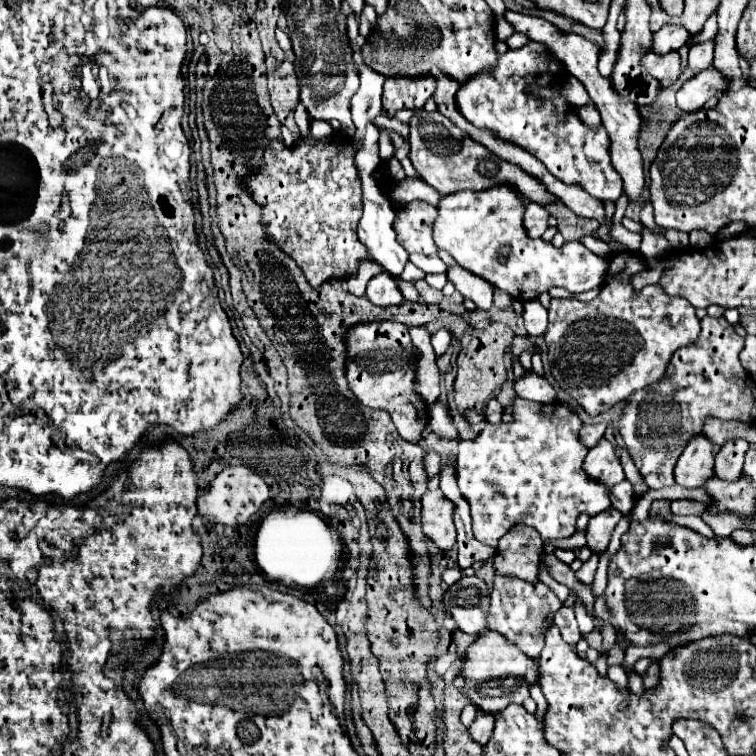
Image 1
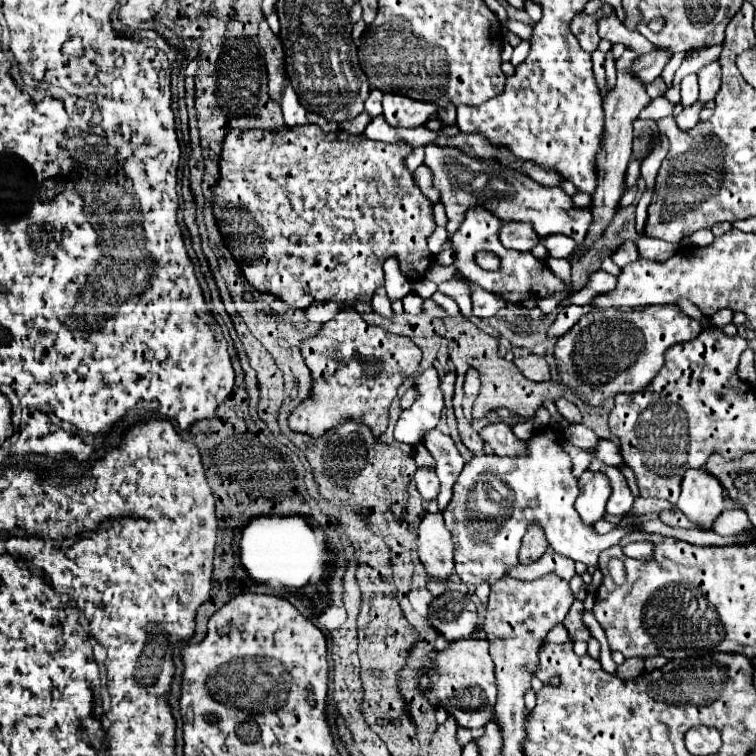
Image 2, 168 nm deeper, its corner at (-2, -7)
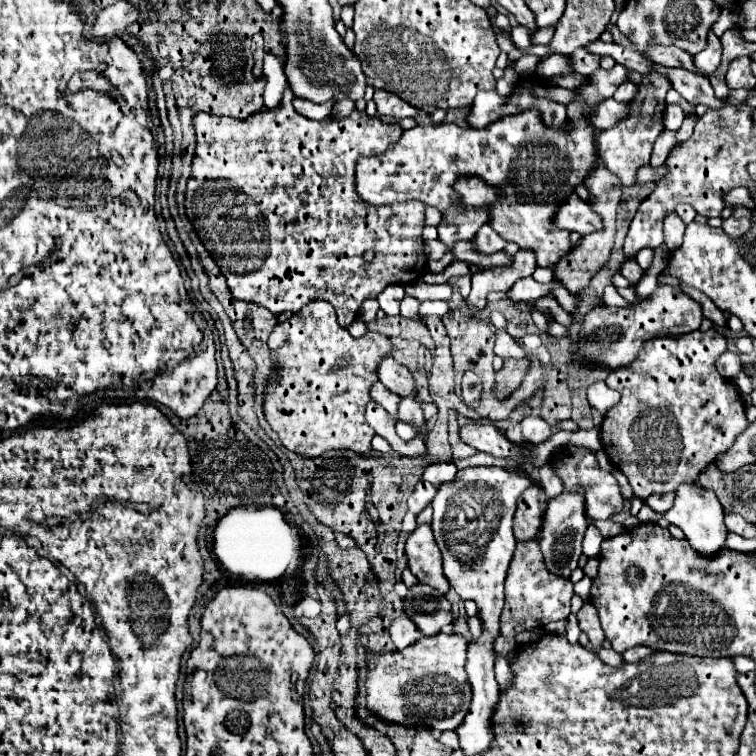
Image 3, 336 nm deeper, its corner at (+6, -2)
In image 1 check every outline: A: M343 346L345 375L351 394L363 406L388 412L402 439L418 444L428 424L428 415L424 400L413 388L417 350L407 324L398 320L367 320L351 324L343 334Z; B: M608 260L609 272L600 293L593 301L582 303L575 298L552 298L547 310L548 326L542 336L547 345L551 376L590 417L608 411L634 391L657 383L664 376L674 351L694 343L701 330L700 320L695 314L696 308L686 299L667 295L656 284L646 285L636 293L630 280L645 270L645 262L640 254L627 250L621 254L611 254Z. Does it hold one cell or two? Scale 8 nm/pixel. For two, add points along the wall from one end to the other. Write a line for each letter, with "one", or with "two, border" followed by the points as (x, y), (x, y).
A: one
B: one

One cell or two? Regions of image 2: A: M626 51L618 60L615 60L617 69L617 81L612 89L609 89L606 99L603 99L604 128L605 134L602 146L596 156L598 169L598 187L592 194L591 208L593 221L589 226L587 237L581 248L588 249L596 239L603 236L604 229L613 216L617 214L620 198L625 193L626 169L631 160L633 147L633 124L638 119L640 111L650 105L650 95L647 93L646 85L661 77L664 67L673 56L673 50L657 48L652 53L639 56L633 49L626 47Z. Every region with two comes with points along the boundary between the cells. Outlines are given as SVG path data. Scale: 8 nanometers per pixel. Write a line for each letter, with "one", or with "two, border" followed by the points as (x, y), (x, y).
A: two, border (639, 56), (630, 70), (641, 81), (647, 83)

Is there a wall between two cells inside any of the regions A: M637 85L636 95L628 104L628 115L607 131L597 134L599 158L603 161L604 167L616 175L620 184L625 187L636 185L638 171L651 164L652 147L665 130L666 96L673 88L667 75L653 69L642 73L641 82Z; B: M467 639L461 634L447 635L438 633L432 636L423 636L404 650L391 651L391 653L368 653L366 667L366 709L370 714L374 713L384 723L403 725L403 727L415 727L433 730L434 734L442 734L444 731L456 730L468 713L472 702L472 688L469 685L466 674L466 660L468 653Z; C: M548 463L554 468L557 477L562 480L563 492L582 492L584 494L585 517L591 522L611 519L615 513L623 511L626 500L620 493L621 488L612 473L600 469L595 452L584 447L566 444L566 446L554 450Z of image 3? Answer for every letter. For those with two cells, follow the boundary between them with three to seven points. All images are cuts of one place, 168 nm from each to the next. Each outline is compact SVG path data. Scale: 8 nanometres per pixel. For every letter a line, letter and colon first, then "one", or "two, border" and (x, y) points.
A: one
B: one
C: one

